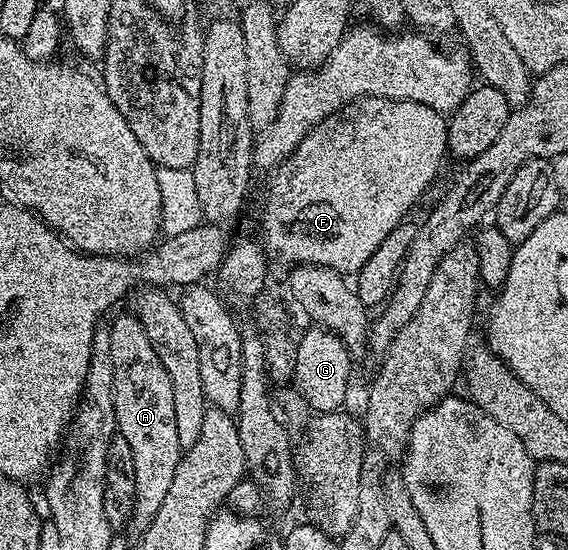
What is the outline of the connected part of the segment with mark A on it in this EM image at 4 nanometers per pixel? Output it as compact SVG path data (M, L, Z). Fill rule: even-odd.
M133 313L120 315L114 323L109 323L108 329L112 340L117 433L122 434L124 440L128 440L132 447L132 460L136 467L136 504L132 526L136 531L143 532L152 524L156 512L160 512L160 504L164 504L164 496L168 496L168 488L172 488L172 476L176 476L176 468L184 453L180 436L176 436L176 412L172 409L172 380L168 380L168 372L164 372L164 364L160 364L160 356L156 356L152 340L144 336L144 324L140 324L140 320L135 318Z

